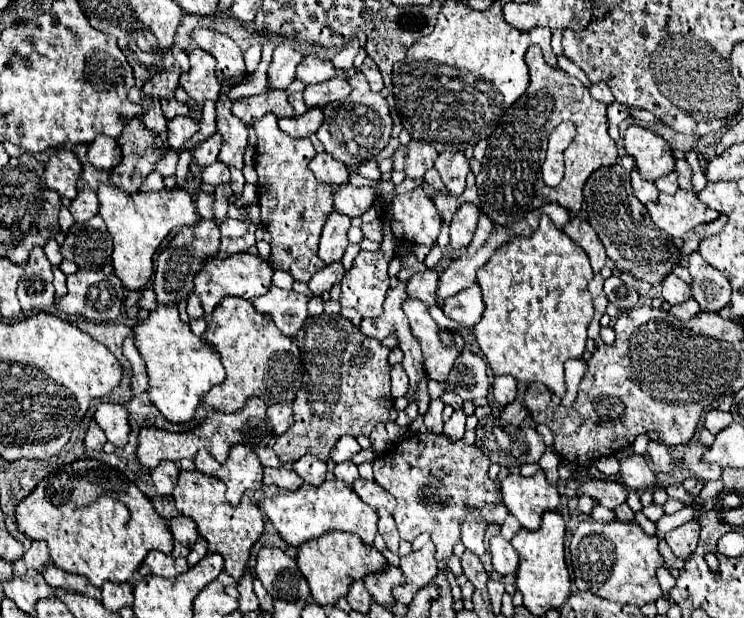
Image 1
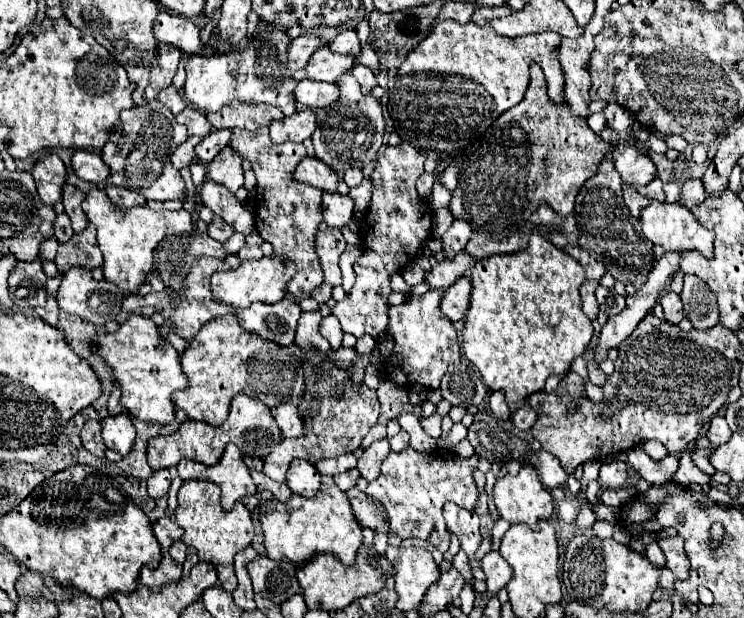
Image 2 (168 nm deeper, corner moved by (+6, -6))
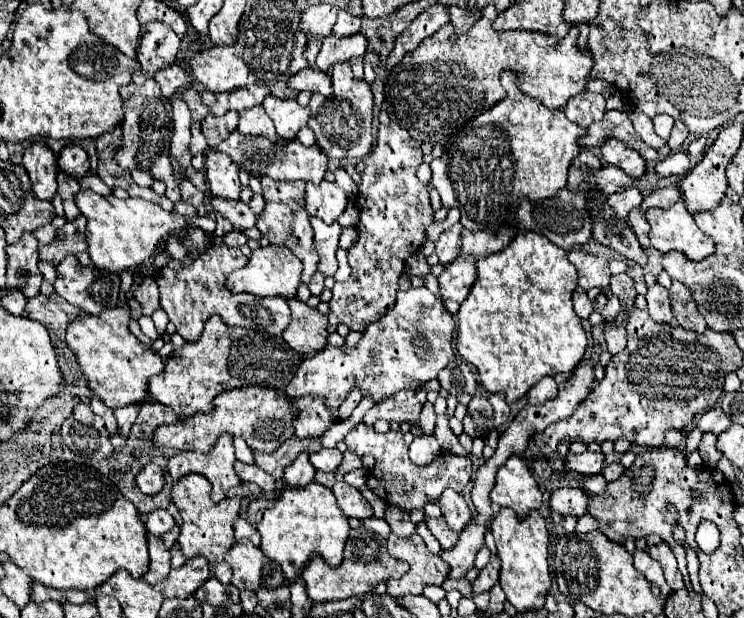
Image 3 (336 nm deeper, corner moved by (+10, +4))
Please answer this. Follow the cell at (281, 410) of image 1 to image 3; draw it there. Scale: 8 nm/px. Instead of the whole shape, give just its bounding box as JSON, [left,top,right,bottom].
[291,397,333,437]

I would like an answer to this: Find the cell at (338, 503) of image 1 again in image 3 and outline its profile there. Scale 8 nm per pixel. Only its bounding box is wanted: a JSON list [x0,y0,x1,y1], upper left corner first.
[247,481,351,581]

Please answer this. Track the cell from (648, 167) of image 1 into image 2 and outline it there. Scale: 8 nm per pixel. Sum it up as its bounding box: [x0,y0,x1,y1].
[611,143,655,185]

